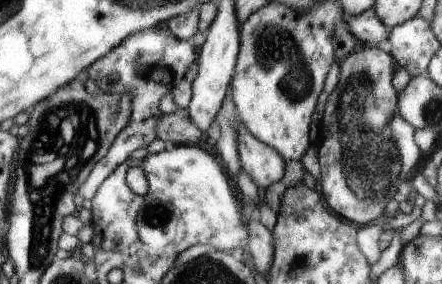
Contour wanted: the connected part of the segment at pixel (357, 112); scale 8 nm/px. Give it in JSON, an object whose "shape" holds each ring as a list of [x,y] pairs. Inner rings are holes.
{"shape":[[[361,45],[343,60],[339,60],[338,64],[340,78],[328,97],[323,117],[323,133],[317,147],[322,195],[327,207],[335,215],[358,227],[367,226],[383,217],[386,203],[395,195],[399,183],[413,175],[422,153],[413,138],[415,127],[400,115],[399,93],[392,81],[397,62],[386,47]]]}

